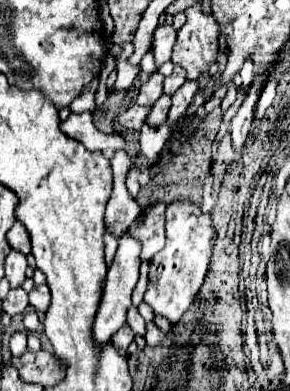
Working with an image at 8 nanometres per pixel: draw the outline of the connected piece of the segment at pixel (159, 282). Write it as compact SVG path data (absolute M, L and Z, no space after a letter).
M173 202L167 206L167 244L161 252L157 252L149 262L149 286L145 292L145 302L153 308L155 314L165 318L181 318L185 310L191 306L197 296L203 278L207 274L207 266L211 260L213 236L215 230L211 226L211 218L193 202Z

